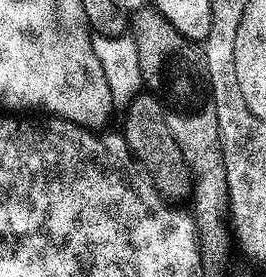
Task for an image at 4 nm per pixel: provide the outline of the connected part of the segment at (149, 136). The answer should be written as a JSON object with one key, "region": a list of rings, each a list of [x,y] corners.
{"region":[[[140,94],[133,103],[128,104],[125,109],[127,117],[123,120],[123,129],[121,135],[126,140],[127,145],[131,147],[131,154],[135,157],[140,168],[149,177],[153,187],[159,191],[160,196],[171,202],[179,202],[175,200],[183,200],[192,195],[193,177],[191,167],[185,162],[185,154],[181,150],[181,146],[177,146],[177,138],[173,138],[171,133],[171,124],[163,121],[163,108],[165,112],[165,104],[158,95],[147,96],[148,94]]]}

